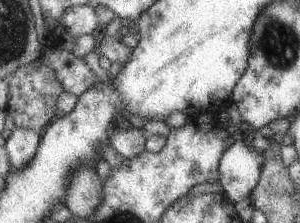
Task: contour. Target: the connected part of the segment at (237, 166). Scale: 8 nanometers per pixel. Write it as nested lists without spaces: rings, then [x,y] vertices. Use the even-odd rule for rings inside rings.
[[[230,145],[219,164],[223,193],[233,203],[250,198],[258,184],[264,164],[264,155],[252,145]]]

